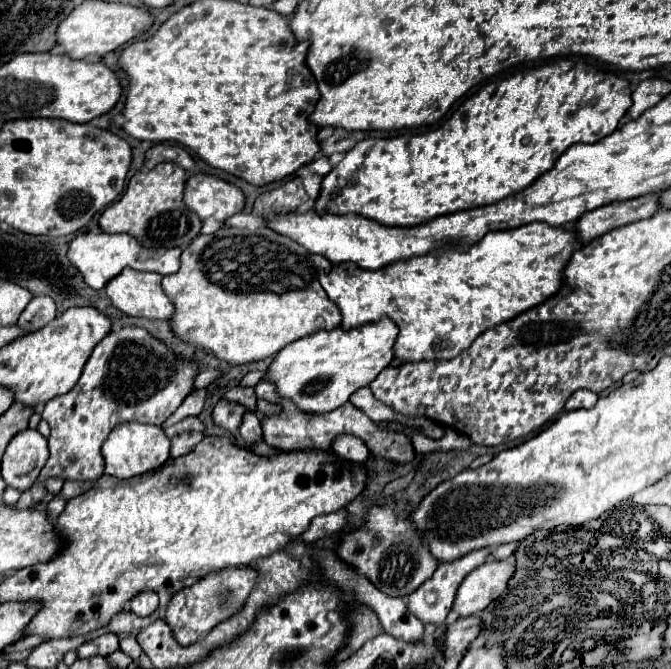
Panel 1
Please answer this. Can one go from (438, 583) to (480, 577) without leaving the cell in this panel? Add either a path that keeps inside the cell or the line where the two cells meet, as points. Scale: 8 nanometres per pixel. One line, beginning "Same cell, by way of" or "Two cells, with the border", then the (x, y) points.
Two cells, with the border (452, 610), (457, 590), (465, 576), (489, 560)

